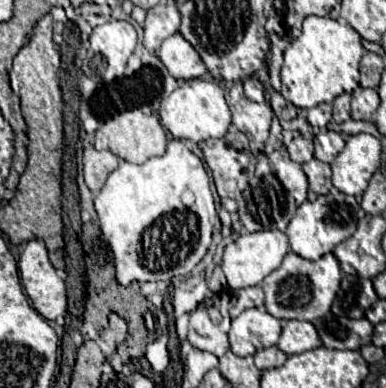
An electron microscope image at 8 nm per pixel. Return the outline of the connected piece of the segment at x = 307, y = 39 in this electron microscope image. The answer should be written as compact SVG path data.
M309 16L303 22L303 32L283 52L281 94L297 108L313 108L323 102L333 102L339 94L351 94L359 86L359 64L365 54L361 36L341 20Z

